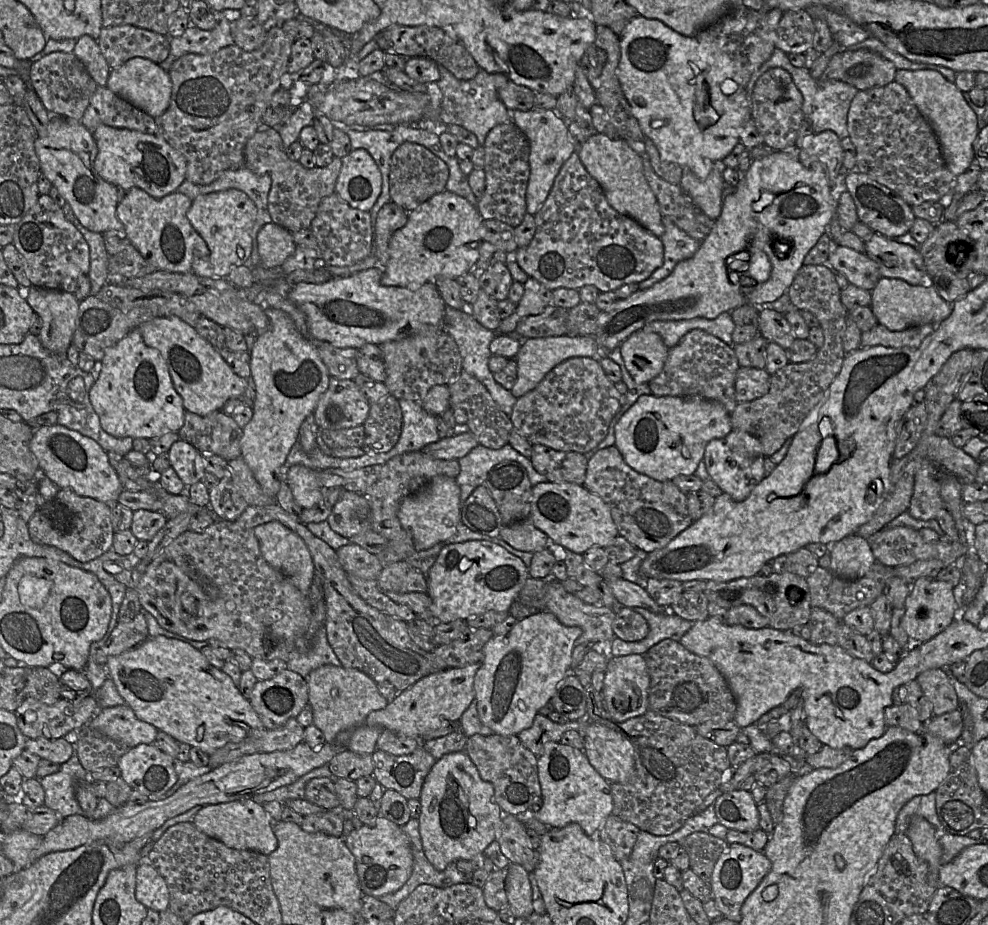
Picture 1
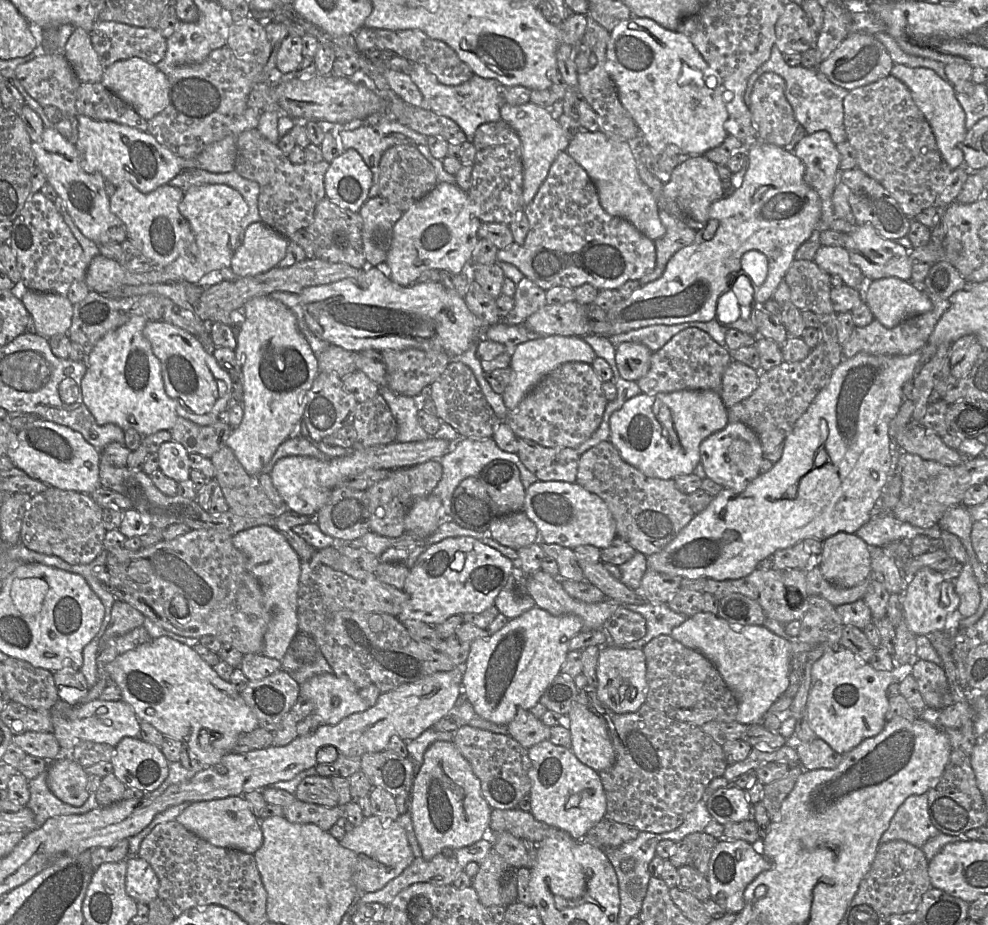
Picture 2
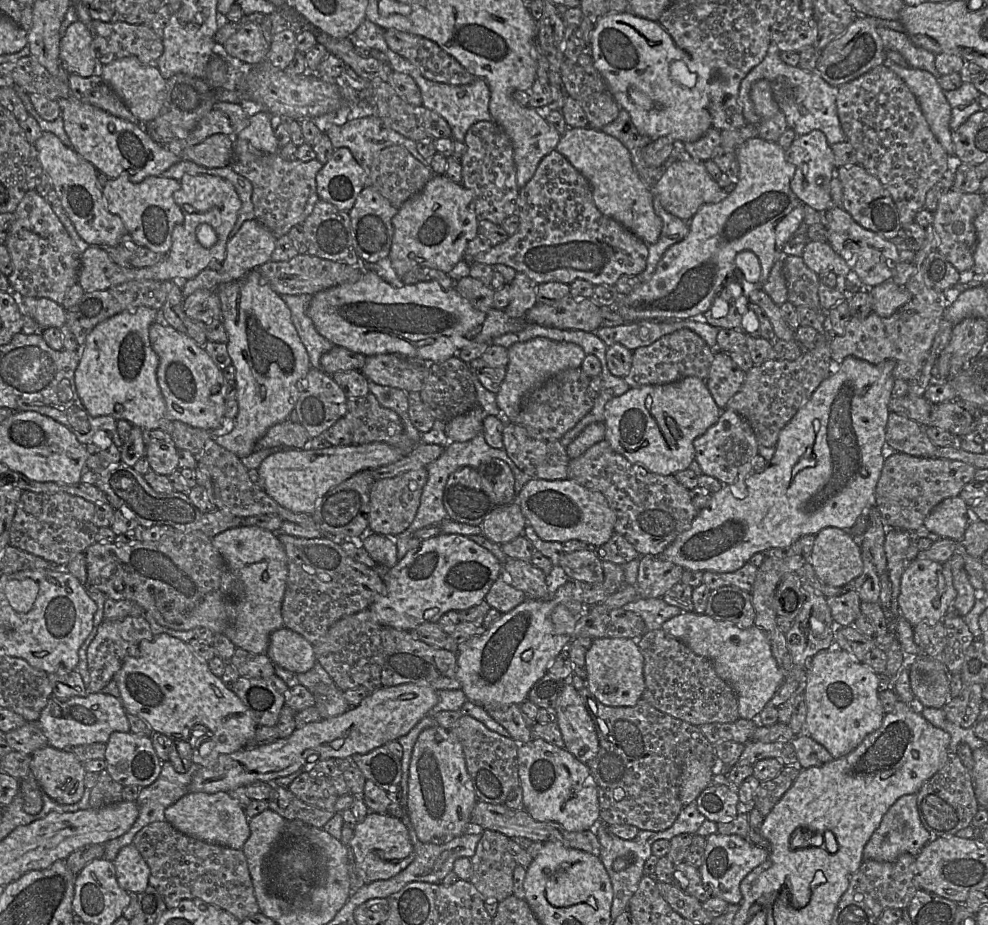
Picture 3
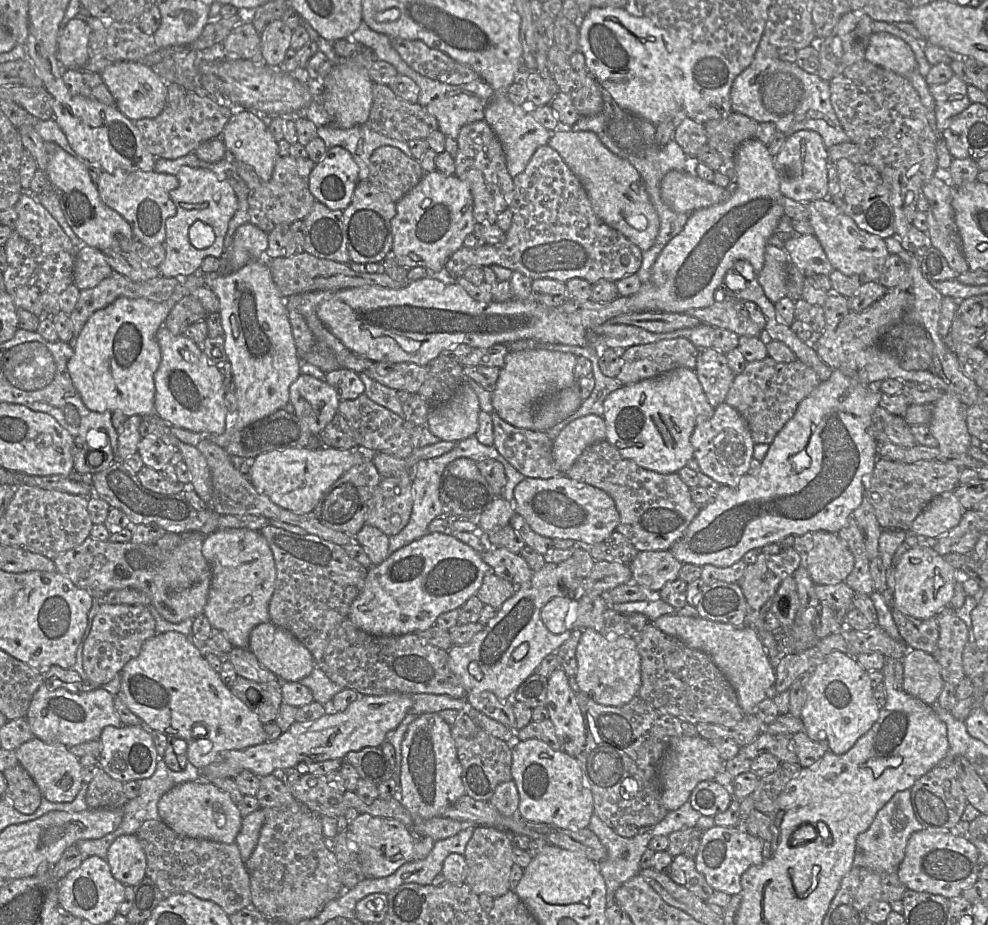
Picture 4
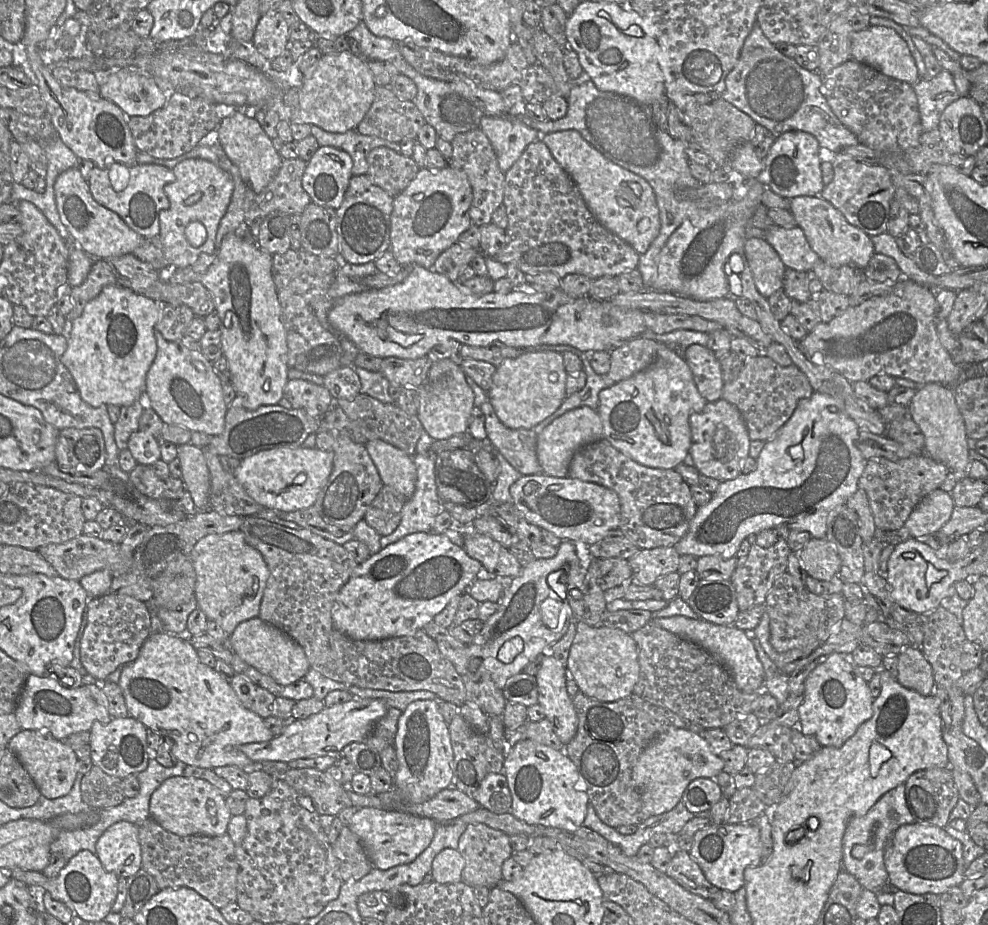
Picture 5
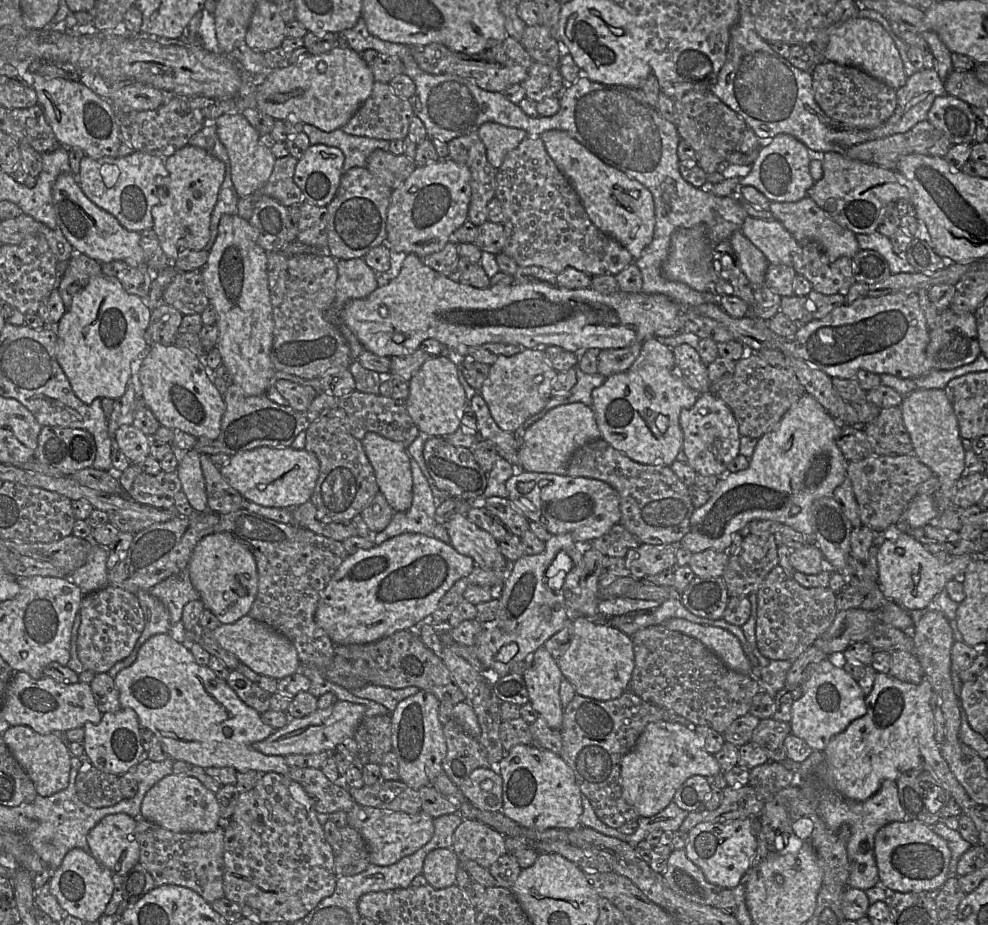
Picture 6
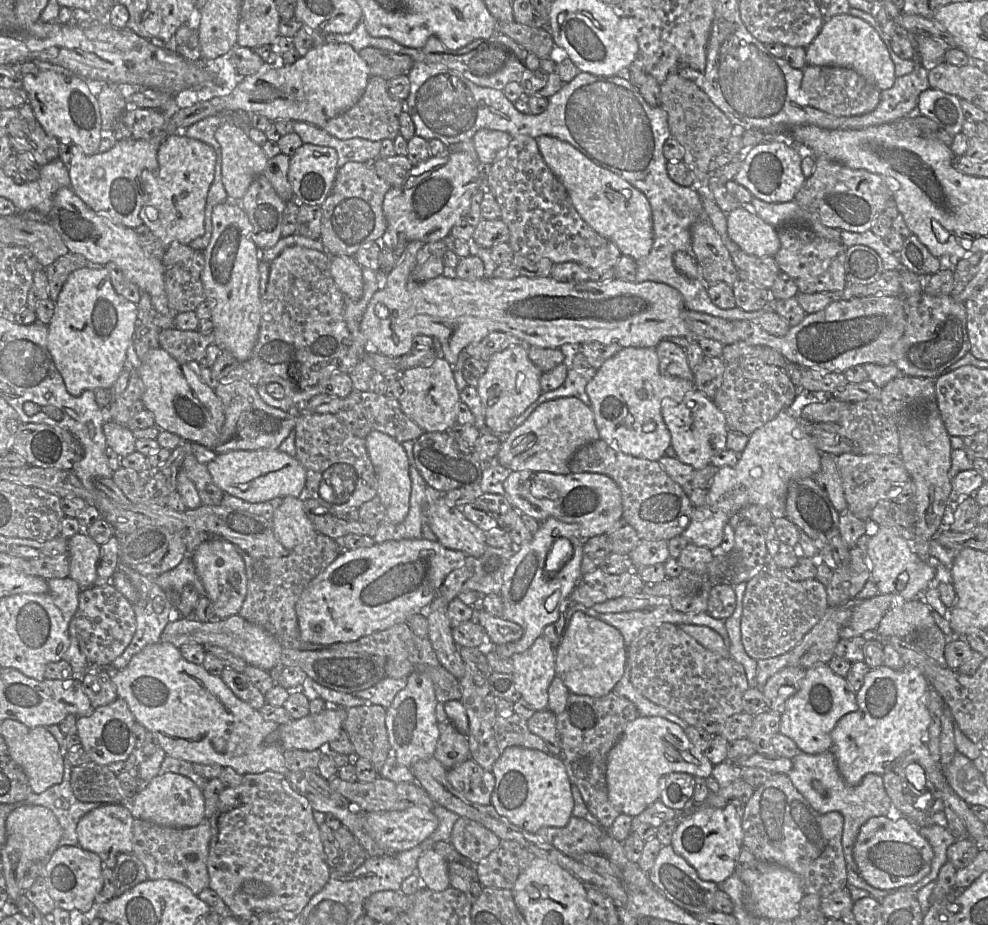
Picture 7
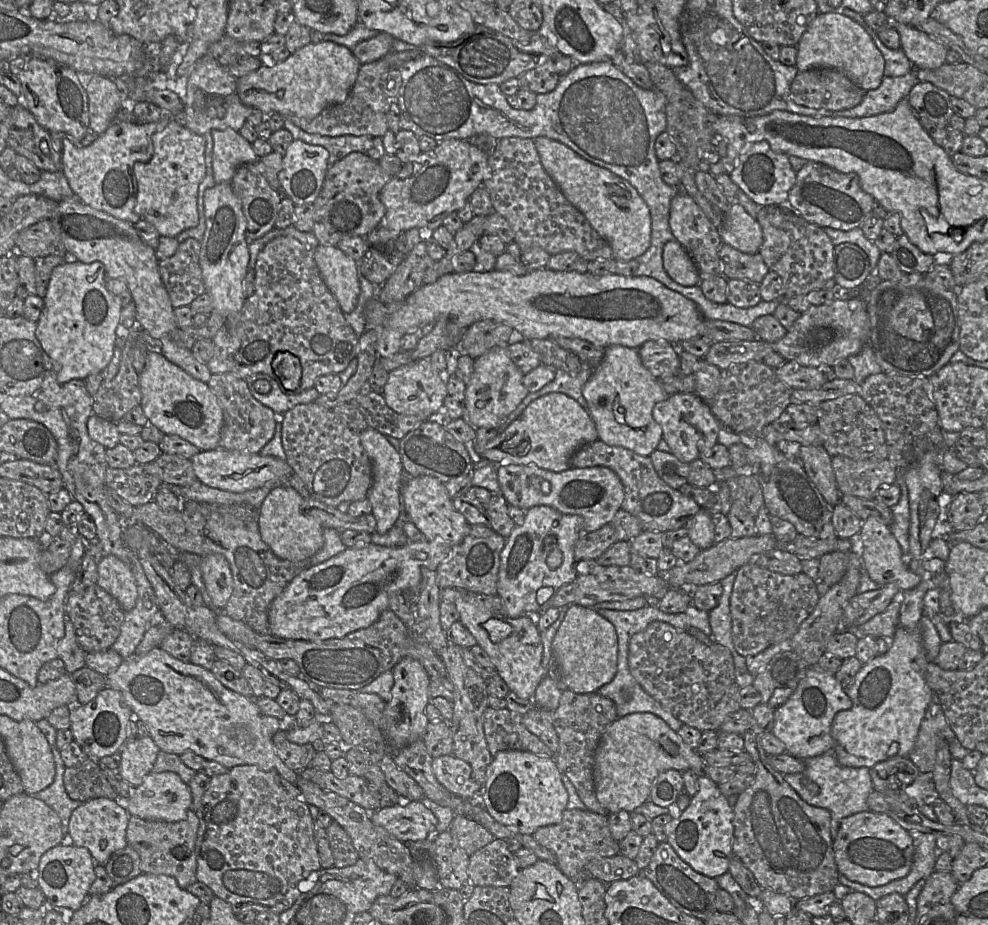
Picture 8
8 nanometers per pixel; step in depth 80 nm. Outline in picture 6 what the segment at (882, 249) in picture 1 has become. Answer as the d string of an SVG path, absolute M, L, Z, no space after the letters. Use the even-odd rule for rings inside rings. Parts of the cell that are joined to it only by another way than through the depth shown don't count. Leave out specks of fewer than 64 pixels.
M806 196L796 202L776 202L770 204L769 211L776 221L788 230L800 245L818 244L830 258L851 258L860 250L856 234L841 226L827 212L820 208L813 199Z

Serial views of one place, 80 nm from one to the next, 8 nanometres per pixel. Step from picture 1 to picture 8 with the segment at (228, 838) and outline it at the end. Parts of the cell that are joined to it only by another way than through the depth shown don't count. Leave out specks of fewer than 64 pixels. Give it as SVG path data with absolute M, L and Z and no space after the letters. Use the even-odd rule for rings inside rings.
M174 772L150 773L136 787L135 794L128 800L127 811L131 816L143 820L179 822L187 818L193 798L191 790L178 774Z

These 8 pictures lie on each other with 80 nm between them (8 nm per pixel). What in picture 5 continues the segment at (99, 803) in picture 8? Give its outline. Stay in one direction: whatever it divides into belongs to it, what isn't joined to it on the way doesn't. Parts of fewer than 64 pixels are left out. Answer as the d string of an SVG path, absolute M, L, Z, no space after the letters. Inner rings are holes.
M119 821L99 837L95 855L104 869L118 877L129 878L142 868L141 847L136 825Z

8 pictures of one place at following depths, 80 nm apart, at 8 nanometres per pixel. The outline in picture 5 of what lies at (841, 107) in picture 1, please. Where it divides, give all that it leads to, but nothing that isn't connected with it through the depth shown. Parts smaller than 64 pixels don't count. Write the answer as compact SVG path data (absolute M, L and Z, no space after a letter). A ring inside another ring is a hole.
M757 22L745 39L736 65L725 79L721 98L749 115L757 125L765 127L776 137L788 131L807 132L818 140L820 147L832 152L860 143L829 106L822 92L822 76L802 68L793 58L782 55Z

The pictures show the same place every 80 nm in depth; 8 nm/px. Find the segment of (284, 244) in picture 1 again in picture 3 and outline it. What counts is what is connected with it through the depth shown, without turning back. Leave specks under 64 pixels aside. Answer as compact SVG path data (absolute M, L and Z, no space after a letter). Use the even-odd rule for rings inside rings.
M257 220L245 221L234 237L228 241L226 257L220 271L206 268L192 279L175 278L172 281L178 284L184 298L197 290L216 290L221 284L243 279L249 272L270 261L276 246L276 240L277 237Z

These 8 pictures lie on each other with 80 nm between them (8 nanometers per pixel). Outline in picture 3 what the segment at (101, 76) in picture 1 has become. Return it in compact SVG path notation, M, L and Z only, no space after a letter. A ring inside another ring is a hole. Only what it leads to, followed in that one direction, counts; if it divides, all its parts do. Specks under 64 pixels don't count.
M81 20L69 25L60 39L60 62L69 74L81 77L100 76L90 32Z

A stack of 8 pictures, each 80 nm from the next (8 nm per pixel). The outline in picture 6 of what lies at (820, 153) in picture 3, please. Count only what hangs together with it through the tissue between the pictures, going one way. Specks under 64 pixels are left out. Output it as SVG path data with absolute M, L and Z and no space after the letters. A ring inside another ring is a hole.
M780 134L762 142L756 160L749 173L740 178L740 185L753 186L771 202L796 202L806 197L815 183L810 174L810 149L801 141L788 134Z

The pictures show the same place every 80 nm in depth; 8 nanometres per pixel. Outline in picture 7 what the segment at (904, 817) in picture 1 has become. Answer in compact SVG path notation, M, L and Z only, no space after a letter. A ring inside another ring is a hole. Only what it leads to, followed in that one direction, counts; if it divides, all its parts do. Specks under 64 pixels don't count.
M832 751L821 754L800 753L793 757L793 768L788 774L794 787L803 795L808 803L819 813L840 812L843 815L842 845L847 869L847 883L861 889L867 889L867 882L860 876L857 865L853 858L853 847L856 842L861 826L870 818L887 816L893 805L885 790L882 776L875 773L868 773L862 781L855 786L847 784L842 778L835 755ZM816 780L821 783L827 797L823 797L811 785Z

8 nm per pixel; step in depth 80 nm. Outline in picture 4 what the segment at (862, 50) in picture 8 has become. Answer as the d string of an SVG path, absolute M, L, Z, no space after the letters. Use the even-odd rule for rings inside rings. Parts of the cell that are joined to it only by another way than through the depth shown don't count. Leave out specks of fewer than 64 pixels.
M886 32L871 35L865 60L901 76L917 70L917 61L910 46Z

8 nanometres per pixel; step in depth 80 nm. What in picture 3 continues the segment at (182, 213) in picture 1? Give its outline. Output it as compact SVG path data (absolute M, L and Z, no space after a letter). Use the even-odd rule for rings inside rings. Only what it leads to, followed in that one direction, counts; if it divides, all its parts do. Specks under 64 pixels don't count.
M121 174L117 178L108 179L102 187L102 195L108 210L122 219L136 243L167 255L172 245L173 229L184 220L182 211L173 198L180 187L180 181L160 175L148 176L139 183L133 183L127 174Z

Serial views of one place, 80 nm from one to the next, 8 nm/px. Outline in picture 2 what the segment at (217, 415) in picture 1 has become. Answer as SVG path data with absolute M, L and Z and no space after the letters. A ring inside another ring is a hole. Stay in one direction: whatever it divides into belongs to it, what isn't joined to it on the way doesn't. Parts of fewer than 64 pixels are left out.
M178 416L170 433L171 441L182 444L188 453L210 458L221 447L226 446L226 440L232 431L232 426L222 419L202 426Z

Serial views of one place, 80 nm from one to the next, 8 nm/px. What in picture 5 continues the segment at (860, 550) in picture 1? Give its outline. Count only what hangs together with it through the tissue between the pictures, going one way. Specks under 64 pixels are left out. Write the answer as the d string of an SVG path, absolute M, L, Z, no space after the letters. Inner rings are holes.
M811 537L810 541L798 553L801 568L810 577L827 581L838 576L841 559L836 547L826 539Z

